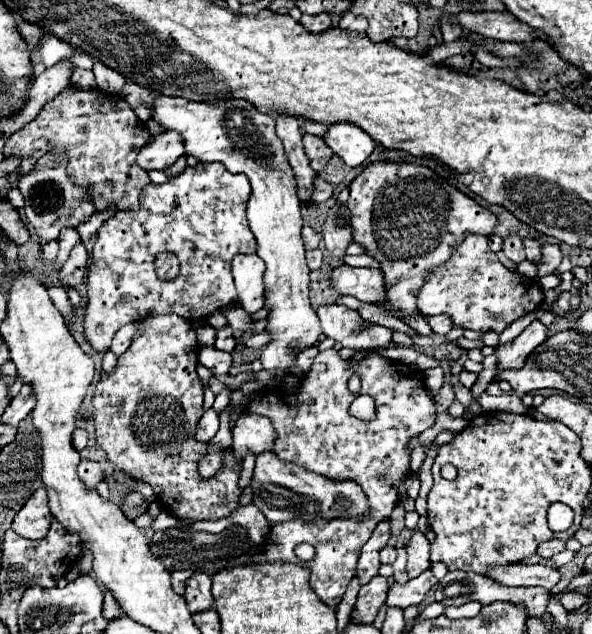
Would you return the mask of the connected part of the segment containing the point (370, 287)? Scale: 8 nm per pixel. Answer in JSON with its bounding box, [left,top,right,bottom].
[330,265,384,303]

